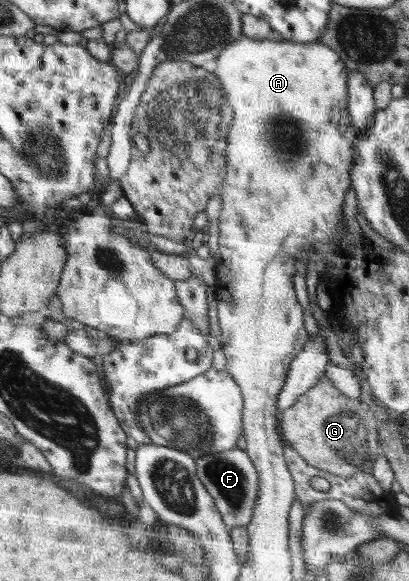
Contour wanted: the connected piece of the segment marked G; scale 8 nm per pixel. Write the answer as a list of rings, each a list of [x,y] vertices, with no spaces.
[[[326,375],[319,378],[310,390],[298,397],[294,405],[283,411],[280,427],[282,427],[282,435],[288,441],[288,445],[296,449],[304,461],[313,467],[318,467],[341,477],[350,477],[360,471],[372,472],[376,454],[378,454],[374,414],[366,404],[362,404],[362,401],[348,398],[342,394],[338,388],[332,385],[332,381]]]

